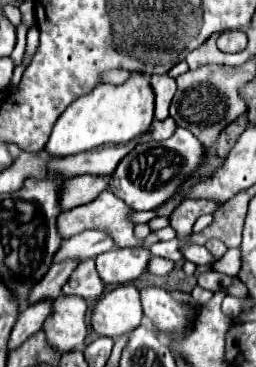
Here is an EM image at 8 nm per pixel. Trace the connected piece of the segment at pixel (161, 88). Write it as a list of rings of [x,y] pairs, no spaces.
[[[152,75],[150,83],[152,83],[152,89],[156,93],[156,113],[154,113],[154,117],[156,119],[166,119],[170,101],[176,93],[176,81],[168,75]]]

